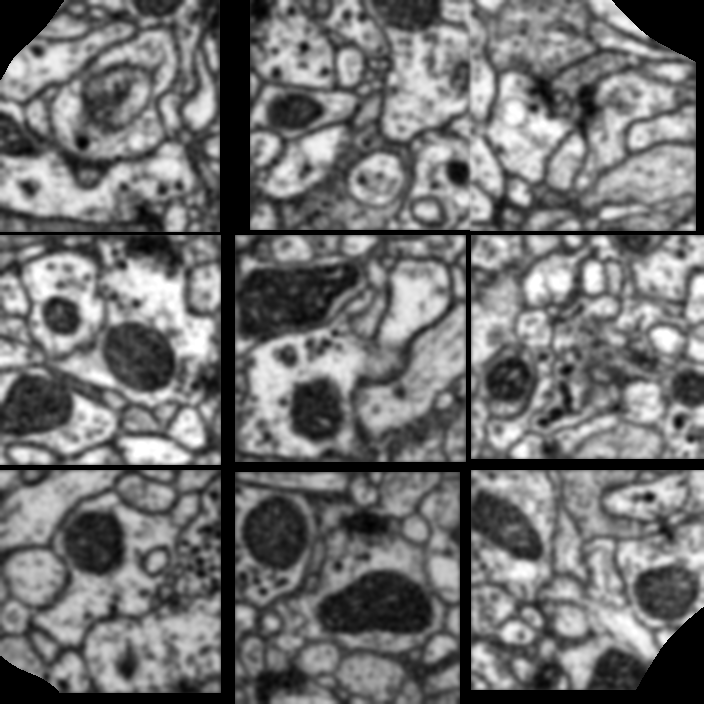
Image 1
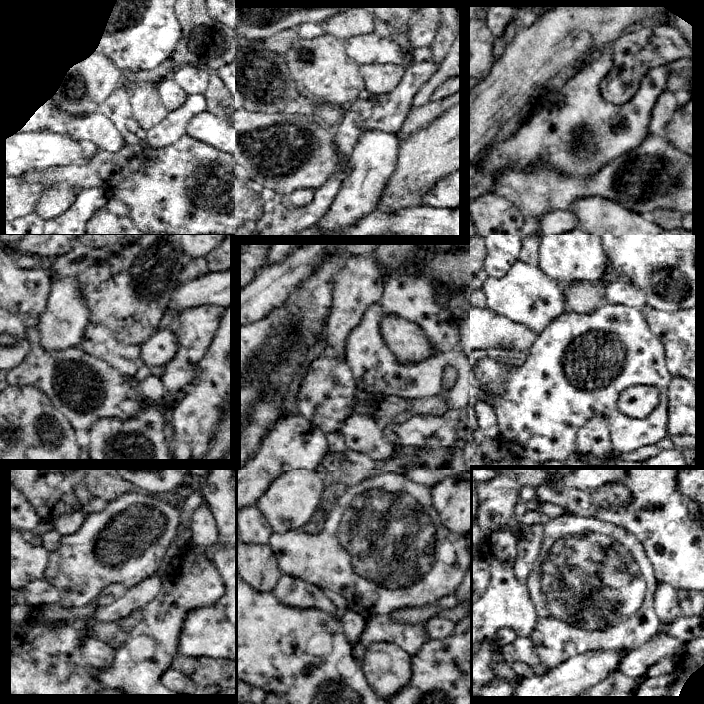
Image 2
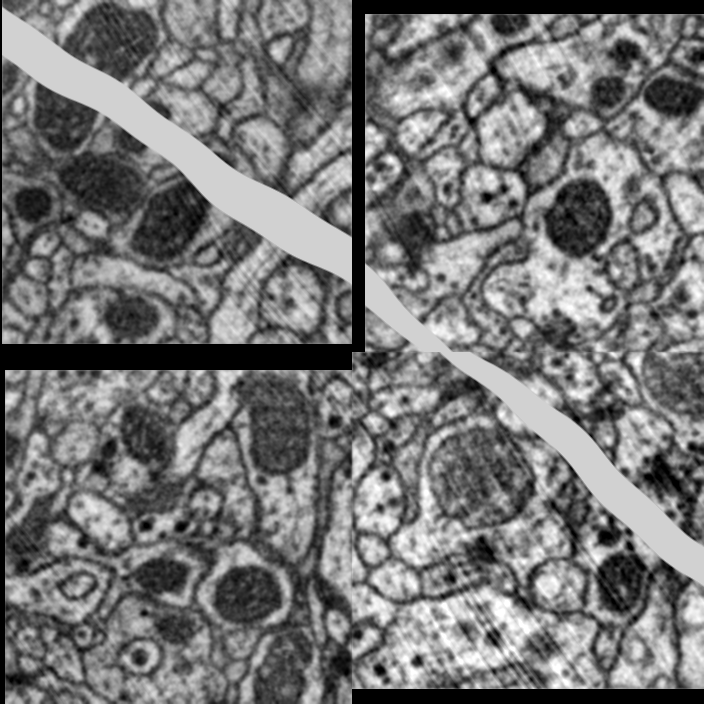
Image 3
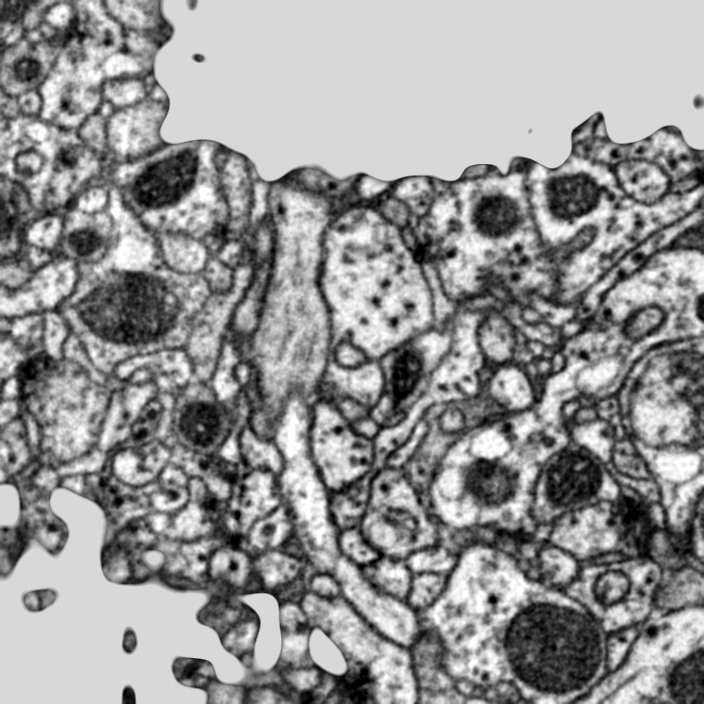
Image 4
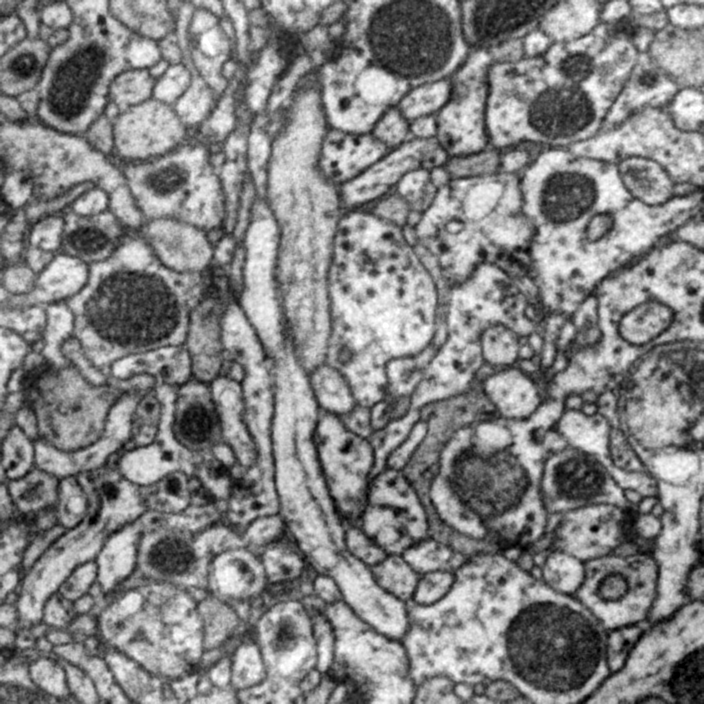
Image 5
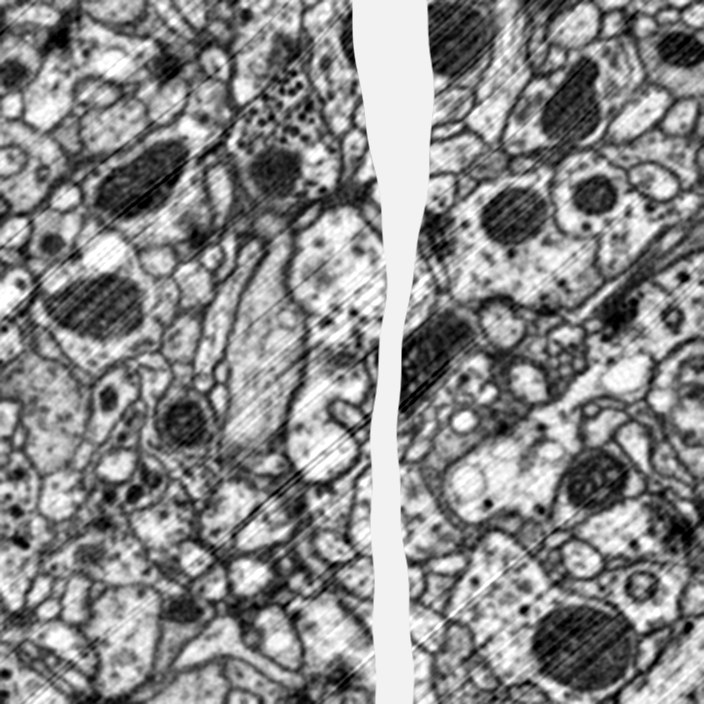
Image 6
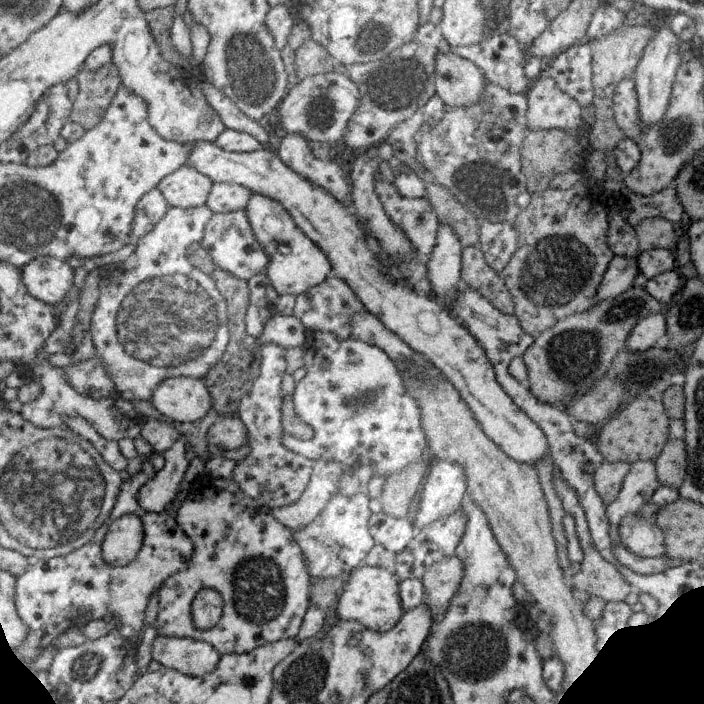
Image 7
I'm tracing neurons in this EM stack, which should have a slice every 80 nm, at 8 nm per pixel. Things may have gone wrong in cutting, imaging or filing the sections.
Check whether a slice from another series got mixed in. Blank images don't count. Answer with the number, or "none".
none

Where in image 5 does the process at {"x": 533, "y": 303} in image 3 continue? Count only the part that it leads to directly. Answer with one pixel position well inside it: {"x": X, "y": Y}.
{"x": 561, "y": 193}

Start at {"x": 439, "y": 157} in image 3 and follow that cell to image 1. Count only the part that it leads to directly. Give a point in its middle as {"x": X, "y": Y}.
{"x": 186, "y": 426}

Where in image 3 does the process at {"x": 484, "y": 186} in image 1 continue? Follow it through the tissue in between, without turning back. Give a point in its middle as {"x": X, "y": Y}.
{"x": 396, "y": 582}

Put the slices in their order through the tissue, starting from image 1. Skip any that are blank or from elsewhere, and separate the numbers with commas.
1, 6, 4, 5, 7, 2, 3

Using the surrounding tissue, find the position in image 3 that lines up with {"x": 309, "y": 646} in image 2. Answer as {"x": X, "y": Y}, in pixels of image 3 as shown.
{"x": 478, "y": 618}

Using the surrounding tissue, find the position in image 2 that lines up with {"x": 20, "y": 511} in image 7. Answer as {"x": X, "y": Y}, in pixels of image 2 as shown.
{"x": 616, "y": 603}

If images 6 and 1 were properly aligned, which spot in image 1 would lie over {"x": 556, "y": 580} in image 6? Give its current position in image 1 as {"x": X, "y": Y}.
{"x": 380, "y": 58}

